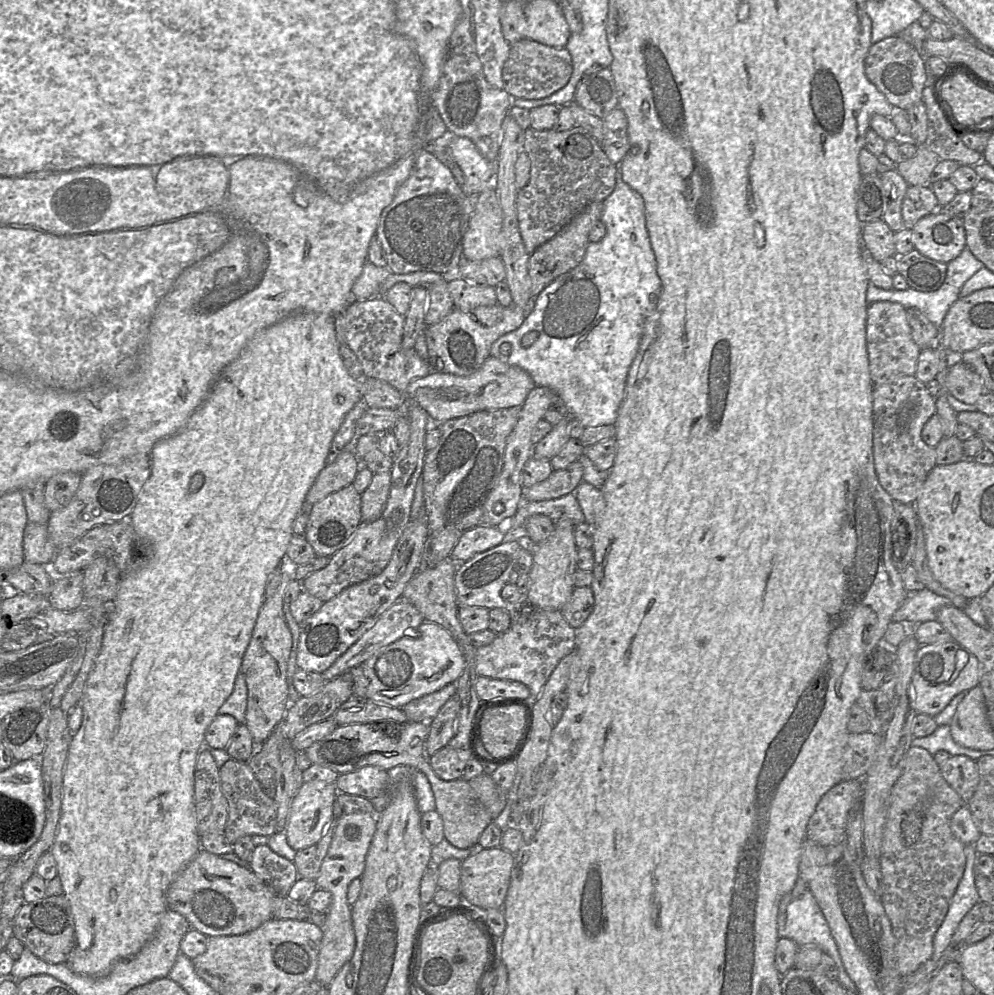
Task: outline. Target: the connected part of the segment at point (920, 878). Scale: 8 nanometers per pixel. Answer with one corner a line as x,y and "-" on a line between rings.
911,746
906,757
902,774
891,790
880,856
880,870
883,881
883,889
880,899
891,923
892,933
895,938
894,952
896,956
897,969
902,977
911,974
917,970
920,965
932,957
934,935
948,912
951,899
963,876
966,866
965,845
954,836
950,828
952,816
962,805
963,801
959,794
952,787
950,787
950,785
943,778
940,771
940,766
936,763
934,755
922,747

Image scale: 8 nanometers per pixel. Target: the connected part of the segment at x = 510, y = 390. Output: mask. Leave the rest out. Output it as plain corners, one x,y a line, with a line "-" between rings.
489,356
476,372
468,376
432,371
416,378
408,384
405,394
427,412
431,422
440,423
477,411
522,406
535,386
522,368

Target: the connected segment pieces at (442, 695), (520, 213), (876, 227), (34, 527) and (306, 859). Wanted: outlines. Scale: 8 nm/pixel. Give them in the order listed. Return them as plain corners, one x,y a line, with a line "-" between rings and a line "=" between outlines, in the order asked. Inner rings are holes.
450,683
435,692
410,701
401,709
409,721
430,722
455,693
456,683
=
574,126
566,131
555,131
553,129
537,131
532,128
527,128
524,131
525,140
523,150
527,153
530,159
530,177
527,184
523,188
517,190
516,210
520,235
525,246
525,250
530,255
539,246
555,237
588,204
597,201
603,202
613,192
616,184
615,175
617,167
604,153
601,144
597,142
596,139
582,127
=
882,218
864,223
862,226
862,244
870,251
873,258
880,262
895,256
894,234
=
28,522
23,534
24,561
42,565
53,560
56,551
46,524
=
333,819
319,842
310,847
296,851
294,864
299,877
316,880
323,859
332,842
336,824
337,819

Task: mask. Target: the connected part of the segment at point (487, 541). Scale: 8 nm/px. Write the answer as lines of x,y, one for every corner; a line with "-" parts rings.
479,525
462,532
451,552
455,562
461,563
474,555
491,549
504,541
505,534
495,526

